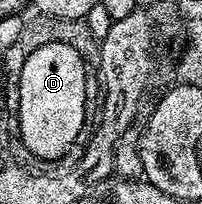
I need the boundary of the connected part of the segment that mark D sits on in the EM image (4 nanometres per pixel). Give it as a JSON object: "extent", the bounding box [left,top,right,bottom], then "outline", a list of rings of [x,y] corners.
{"extent":[17,43,88,161],"outline":[[[48,43],[25,59],[17,90],[20,97],[19,138],[31,157],[55,161],[71,149],[88,120],[85,107],[85,75],[88,65],[73,47]]]}

